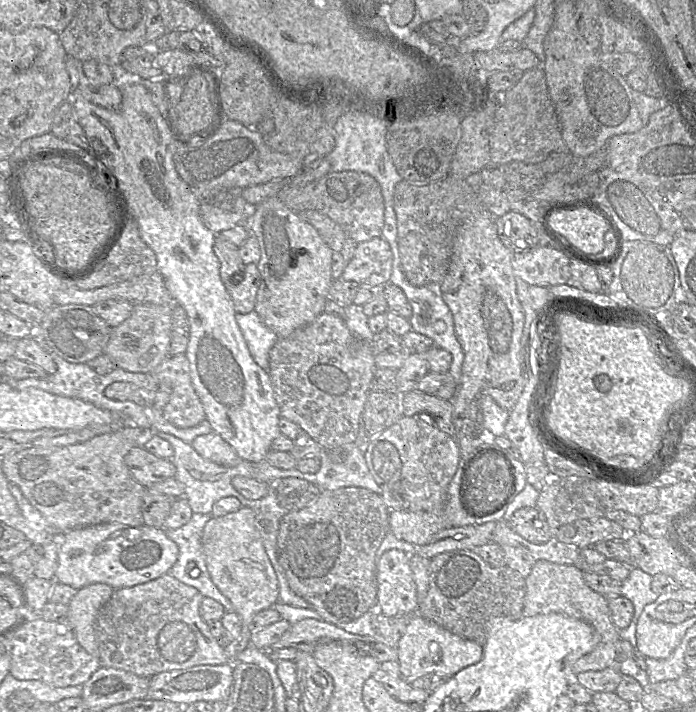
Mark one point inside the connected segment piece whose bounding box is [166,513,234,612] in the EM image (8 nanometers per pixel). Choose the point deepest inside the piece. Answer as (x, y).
(190, 568)

